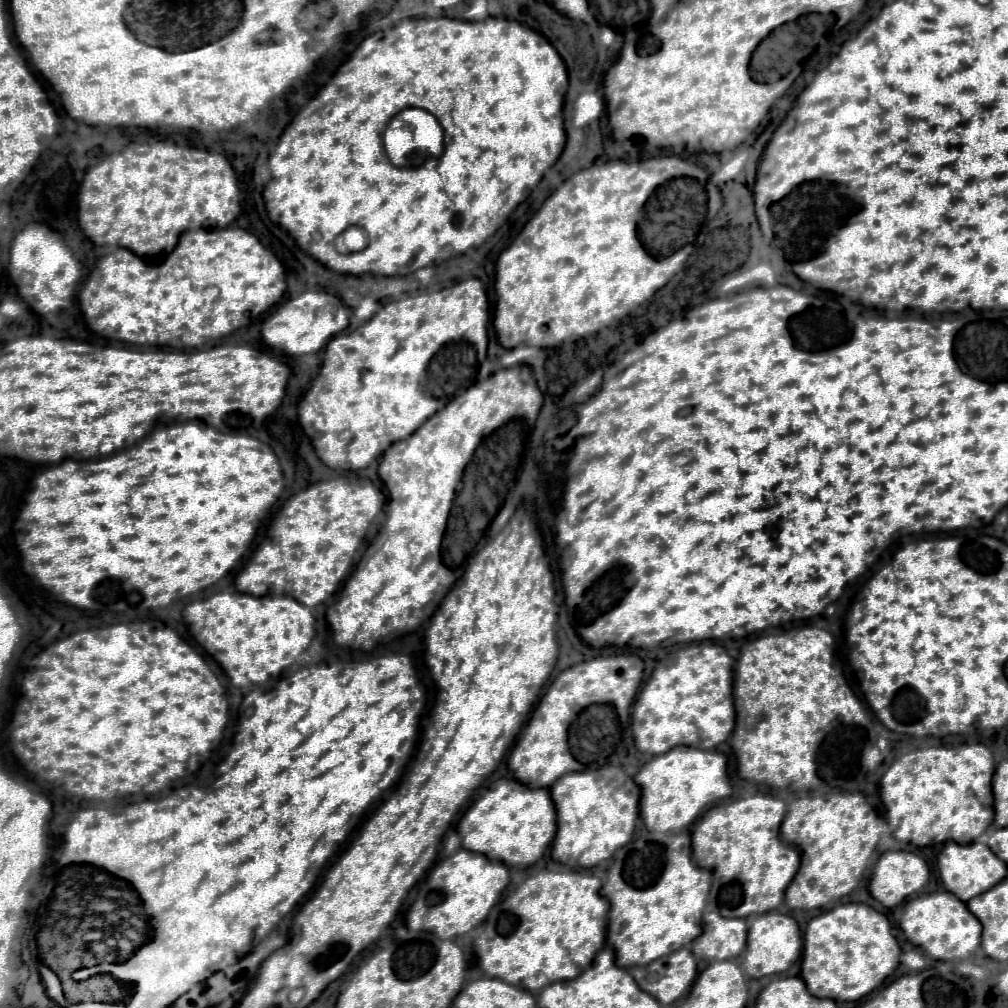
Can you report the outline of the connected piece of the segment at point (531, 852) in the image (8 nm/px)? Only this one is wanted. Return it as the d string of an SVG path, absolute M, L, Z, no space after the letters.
M502 778L464 811L458 821L458 831L478 831L464 835L464 849L488 855L488 859L500 859L508 867L526 869L534 865L552 843L556 833L556 809L548 789L528 789L514 778Z

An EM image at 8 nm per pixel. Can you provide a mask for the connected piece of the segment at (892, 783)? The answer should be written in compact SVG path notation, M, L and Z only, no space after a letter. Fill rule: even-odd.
M982 743L916 749L892 763L880 781L886 823L890 831L906 825L910 843L918 847L946 841L972 843L994 821L992 775L994 757Z

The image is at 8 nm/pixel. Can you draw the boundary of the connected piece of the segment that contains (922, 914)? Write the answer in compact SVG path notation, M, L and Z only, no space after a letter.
M928 893L910 899L904 905L904 913L900 917L900 929L904 931L906 939L920 947L928 957L938 961L952 961L952 959L968 959L980 945L982 925L980 921L968 911L966 903L956 899L952 893Z

